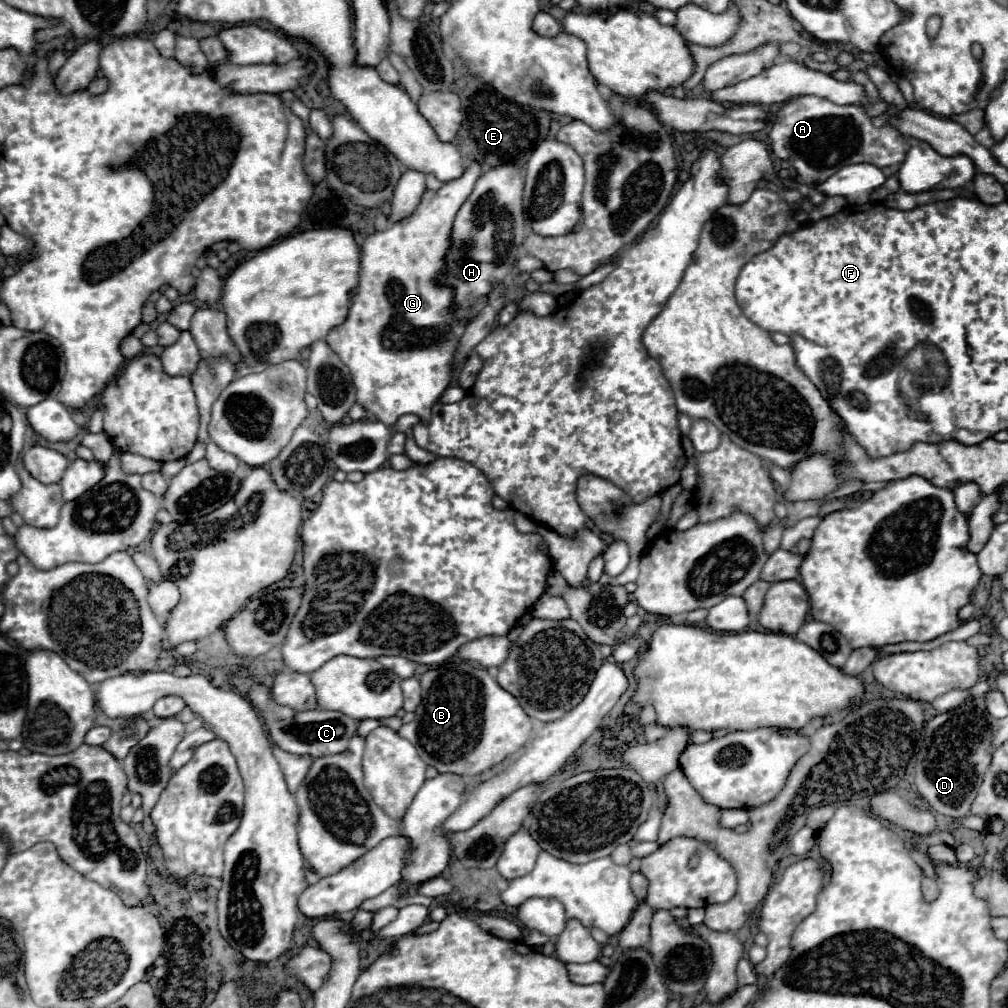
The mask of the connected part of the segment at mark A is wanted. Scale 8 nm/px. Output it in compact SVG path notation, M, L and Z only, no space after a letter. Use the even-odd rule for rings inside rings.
M811 94L795 96L779 106L775 120L769 126L769 146L777 158L789 160L807 184L825 182L841 168L859 162L877 168L901 164L907 152L903 134L891 124L875 128L863 104L839 106Z

